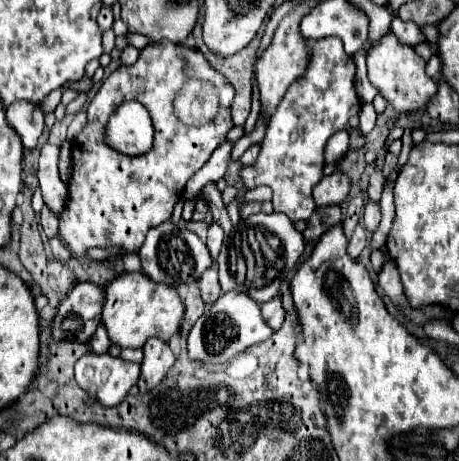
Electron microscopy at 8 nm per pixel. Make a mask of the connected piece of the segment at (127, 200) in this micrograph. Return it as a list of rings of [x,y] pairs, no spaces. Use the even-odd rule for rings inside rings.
[[[161,41],[149,43],[141,49],[135,65],[121,65],[103,81],[87,107],[83,131],[73,139],[73,175],[69,181],[69,197],[59,217],[59,235],[79,259],[89,259],[89,247],[121,247],[121,253],[137,253],[145,241],[145,233],[171,219],[171,211],[179,201],[185,183],[205,165],[233,127],[233,87],[221,77],[221,91],[227,93],[227,103],[217,111],[215,119],[203,127],[183,125],[173,111],[173,99],[187,79],[201,77],[213,81],[215,75],[217,71],[205,61],[201,51]],[[129,97],[141,99],[149,109],[155,127],[153,147],[139,157],[113,153],[101,137],[93,135],[93,121],[108,121],[113,107],[129,101]]]

